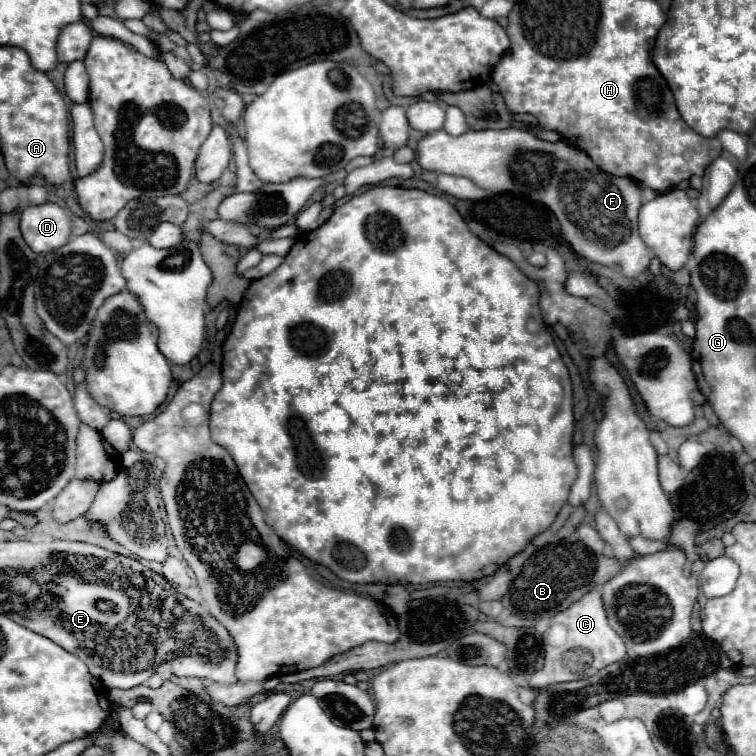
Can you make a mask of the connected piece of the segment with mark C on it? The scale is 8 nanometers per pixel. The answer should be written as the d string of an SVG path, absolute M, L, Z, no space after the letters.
M600 586L588 592L580 602L572 604L568 610L558 612L552 618L552 626L544 634L544 648L546 648L546 664L542 670L534 672L530 678L530 688L546 688L550 684L558 684L564 680L578 680L586 676L594 676L602 668L612 662L620 662L626 658L641 658L630 652L620 634L608 624L608 616L604 612L604 602L600 596Z

